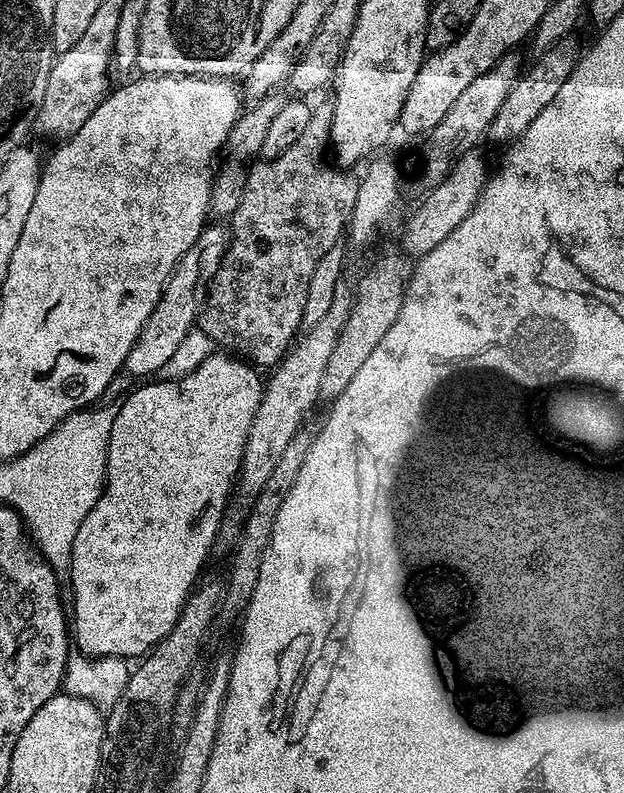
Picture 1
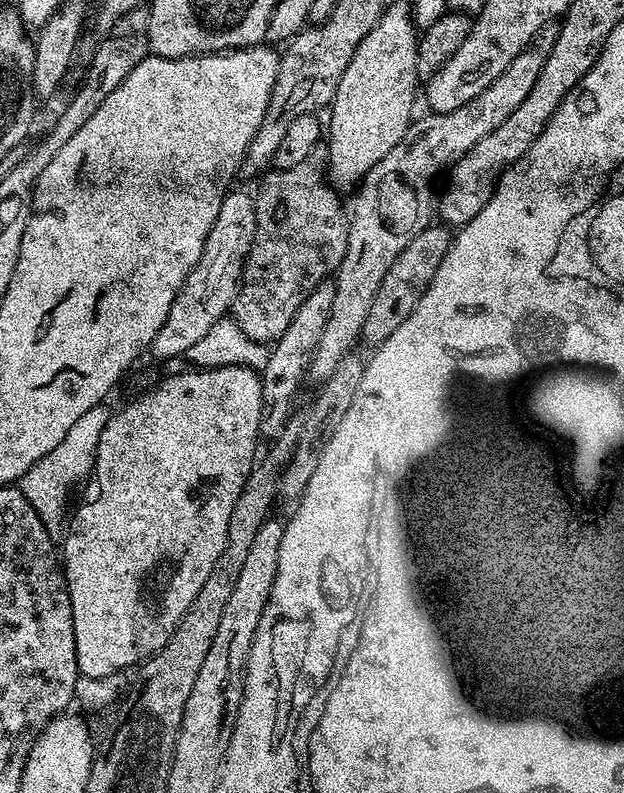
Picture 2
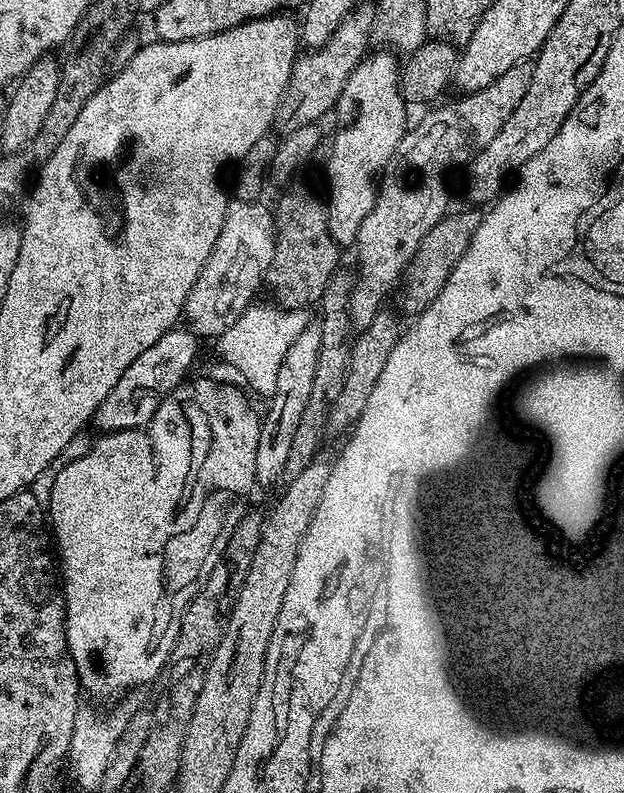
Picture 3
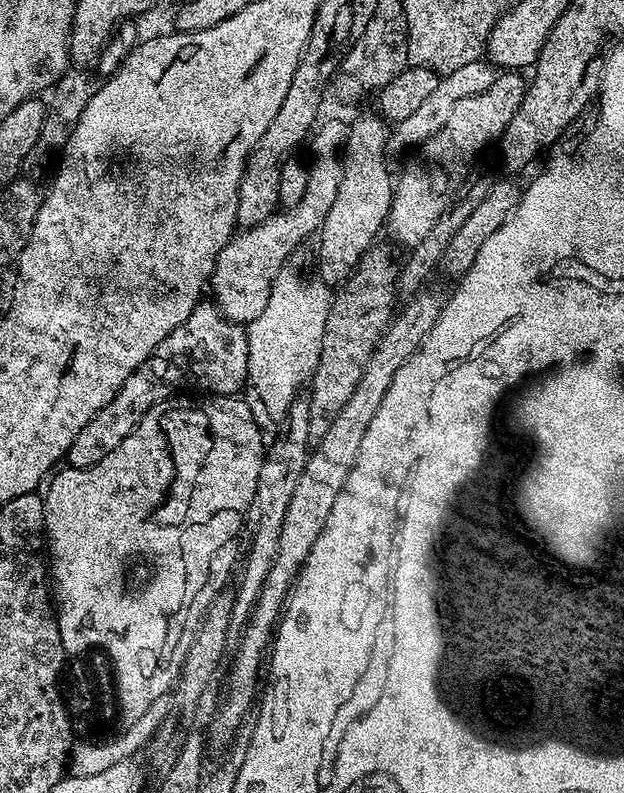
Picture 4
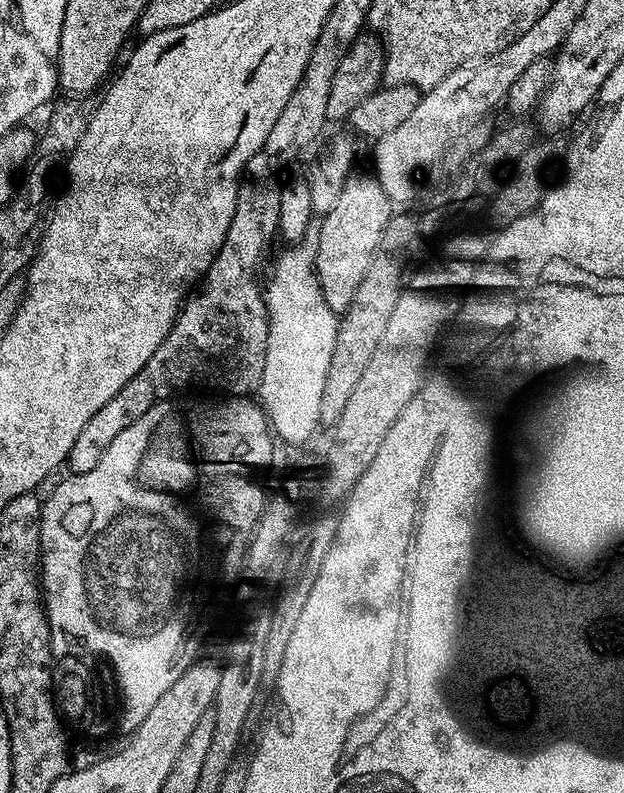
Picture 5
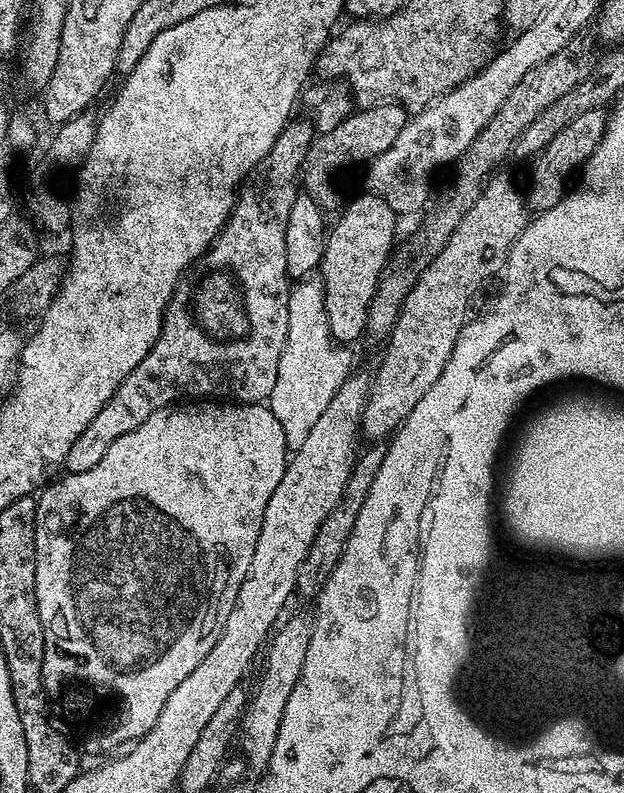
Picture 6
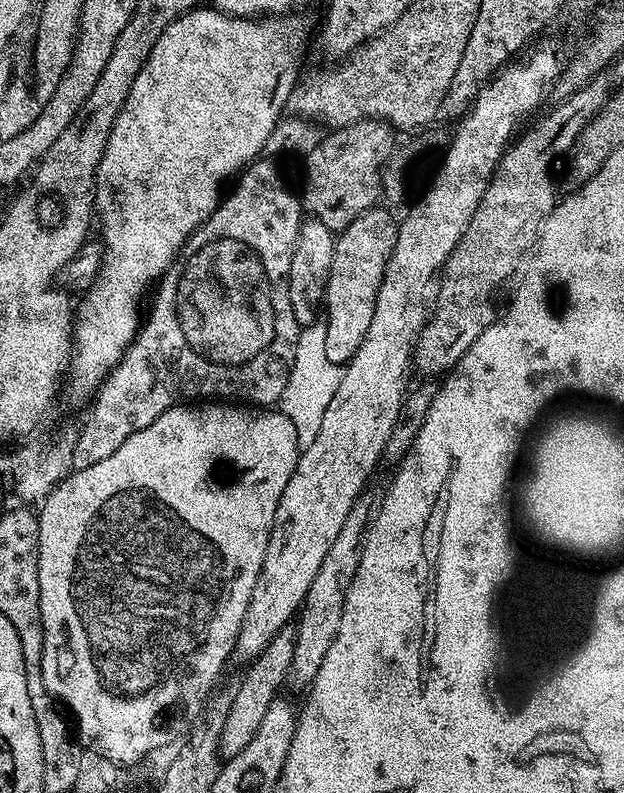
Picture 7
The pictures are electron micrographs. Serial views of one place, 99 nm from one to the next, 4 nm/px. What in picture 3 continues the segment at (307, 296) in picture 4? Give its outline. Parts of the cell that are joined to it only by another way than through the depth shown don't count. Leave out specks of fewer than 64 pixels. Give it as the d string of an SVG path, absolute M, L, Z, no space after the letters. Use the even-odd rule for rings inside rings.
M249 306L226 330L218 337L220 356L257 392L264 398L271 398L274 386L278 382L278 368L282 366L282 358L286 358L286 350L290 350L298 334L306 330L310 323L309 313L304 310L293 310L271 306L272 308L256 308Z

